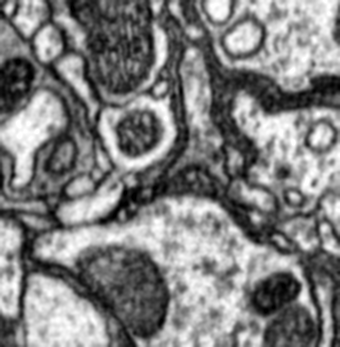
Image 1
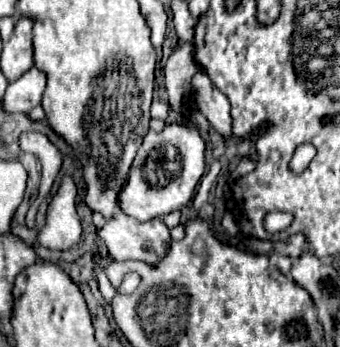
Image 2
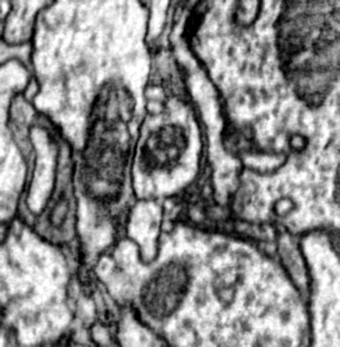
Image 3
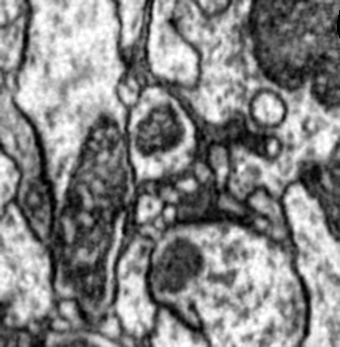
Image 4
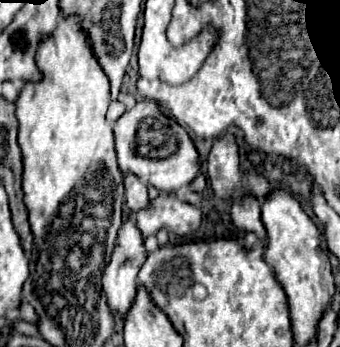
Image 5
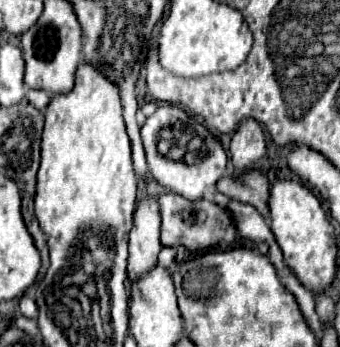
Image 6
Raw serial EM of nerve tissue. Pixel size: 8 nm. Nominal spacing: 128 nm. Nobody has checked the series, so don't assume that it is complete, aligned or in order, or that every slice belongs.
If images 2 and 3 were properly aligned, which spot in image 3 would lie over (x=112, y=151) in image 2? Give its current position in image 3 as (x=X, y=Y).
(x=109, y=132)

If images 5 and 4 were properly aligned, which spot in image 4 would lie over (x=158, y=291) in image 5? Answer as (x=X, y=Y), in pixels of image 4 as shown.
(x=173, y=279)

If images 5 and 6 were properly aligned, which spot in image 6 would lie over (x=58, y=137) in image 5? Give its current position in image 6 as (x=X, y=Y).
(x=77, y=138)

